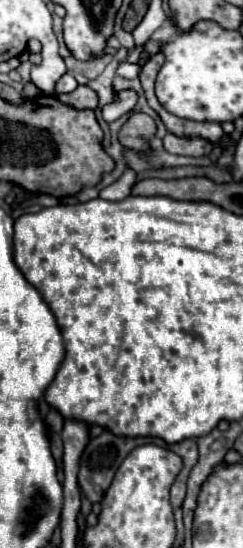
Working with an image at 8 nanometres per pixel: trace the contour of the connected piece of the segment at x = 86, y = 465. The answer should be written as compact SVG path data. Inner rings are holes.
M104 431L100 437L94 437L82 457L80 457L80 471L78 471L78 485L82 493L90 501L100 501L104 493L108 491L114 473L118 471L120 463L126 459L126 455L138 447L154 443L160 447L168 447L162 439L156 437L116 437L108 431Z

